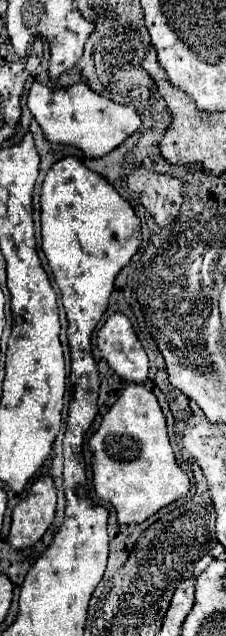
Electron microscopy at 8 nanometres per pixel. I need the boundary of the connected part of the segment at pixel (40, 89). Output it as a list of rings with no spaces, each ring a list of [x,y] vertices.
[[[32,82],[26,104],[36,122],[40,124],[46,140],[54,144],[76,146],[88,158],[102,158],[118,144],[122,144],[126,136],[134,134],[142,124],[136,108],[114,104],[108,98],[98,96],[86,84],[74,84],[68,88],[52,90],[40,82]]]

